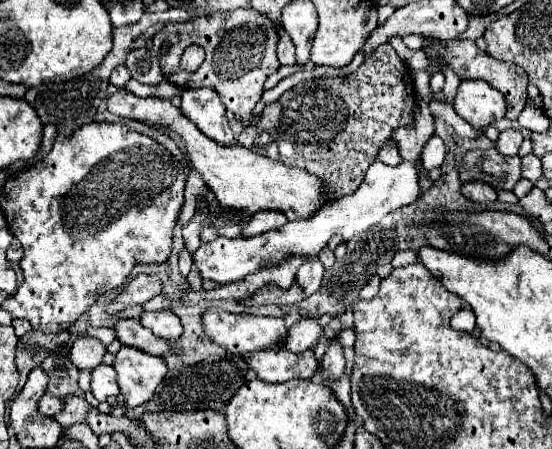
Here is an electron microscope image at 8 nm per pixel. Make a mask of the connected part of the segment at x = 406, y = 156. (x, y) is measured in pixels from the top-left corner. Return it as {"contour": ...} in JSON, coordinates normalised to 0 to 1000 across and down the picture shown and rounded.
{"contour":[[[759,225],[748,243],[752,265],[745,283],[723,283],[719,292],[708,296],[708,314],[719,323],[726,363],[719,372],[688,376],[688,365],[674,365],[647,421],[647,430],[596,448],[585,465],[578,465],[567,483],[549,488],[549,492],[524,492],[513,510],[505,514],[487,514],[476,523],[462,523],[451,532],[411,532],[411,528],[393,528],[389,537],[364,541],[364,550],[353,559],[350,577],[357,599],[364,604],[368,621],[386,621],[397,635],[422,630],[422,626],[440,626],[451,608],[462,608],[476,599],[476,590],[487,586],[509,586],[513,577],[524,572],[574,572],[578,559],[592,546],[596,528],[603,523],[621,523],[625,537],[636,528],[665,514],[672,501],[679,501],[687,488],[694,488],[701,474],[734,461],[763,434],[759,421],[759,359],[763,359],[763,336],[770,318],[784,305],[788,296],[788,274],[781,243],[774,225]]]}

